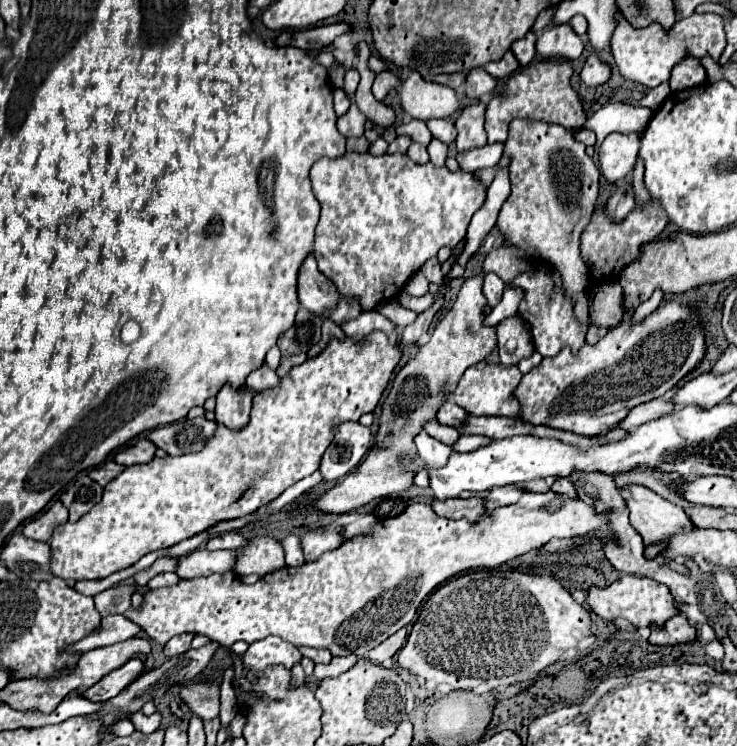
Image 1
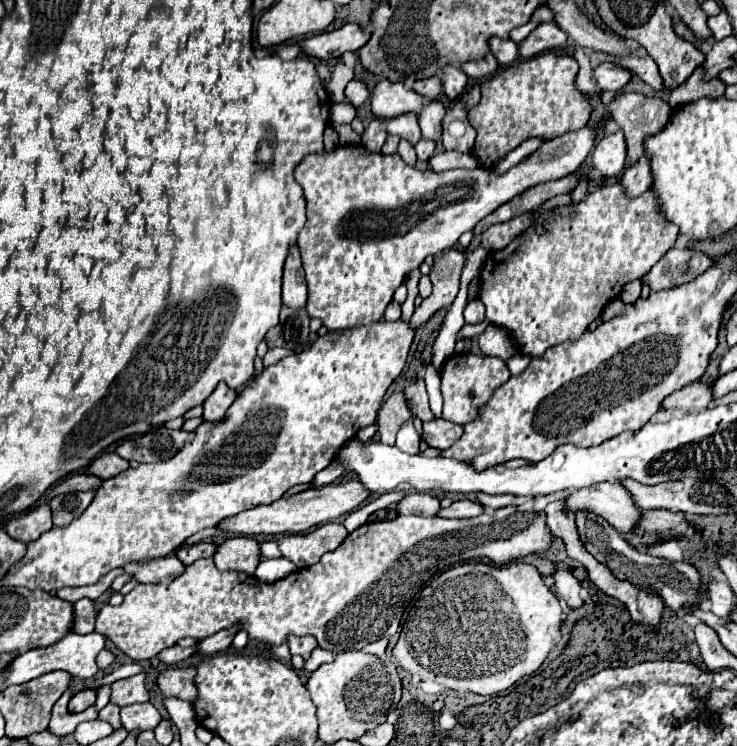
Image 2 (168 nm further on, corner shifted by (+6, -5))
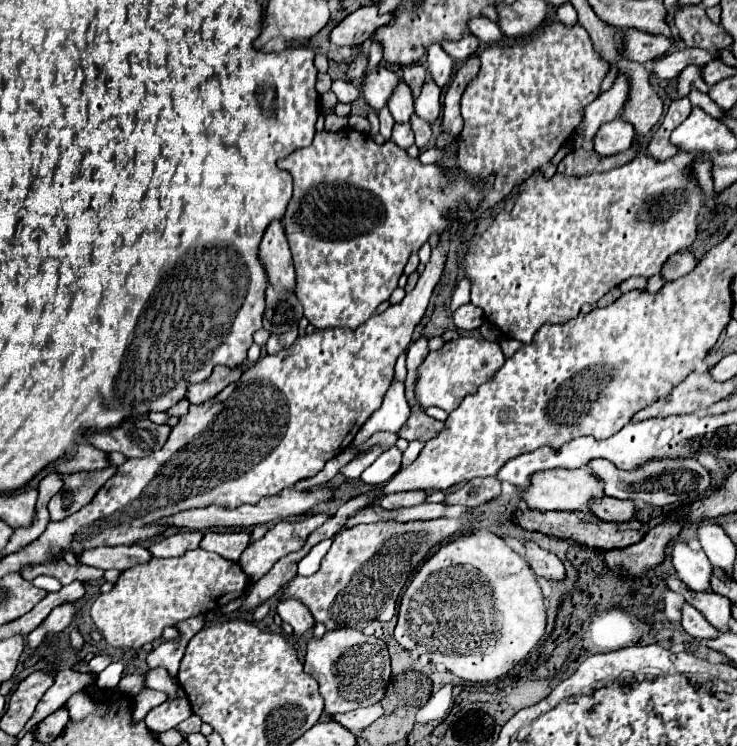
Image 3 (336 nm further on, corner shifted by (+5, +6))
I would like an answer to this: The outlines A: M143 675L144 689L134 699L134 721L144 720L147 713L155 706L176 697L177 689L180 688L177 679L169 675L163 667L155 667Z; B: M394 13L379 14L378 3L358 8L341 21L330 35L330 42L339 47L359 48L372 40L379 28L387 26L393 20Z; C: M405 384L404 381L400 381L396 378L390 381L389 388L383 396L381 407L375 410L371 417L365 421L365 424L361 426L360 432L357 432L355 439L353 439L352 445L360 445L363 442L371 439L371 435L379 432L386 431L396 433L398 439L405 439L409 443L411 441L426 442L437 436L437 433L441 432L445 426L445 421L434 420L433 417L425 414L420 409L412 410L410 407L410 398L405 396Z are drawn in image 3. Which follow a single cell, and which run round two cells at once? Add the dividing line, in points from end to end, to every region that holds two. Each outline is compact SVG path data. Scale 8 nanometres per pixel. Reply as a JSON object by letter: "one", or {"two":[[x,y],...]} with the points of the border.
{"A":{"two":[[144,688],[162,690],[168,698]]},"B":"one","C":{"two":[[412,410],[404,421],[397,432]]}}

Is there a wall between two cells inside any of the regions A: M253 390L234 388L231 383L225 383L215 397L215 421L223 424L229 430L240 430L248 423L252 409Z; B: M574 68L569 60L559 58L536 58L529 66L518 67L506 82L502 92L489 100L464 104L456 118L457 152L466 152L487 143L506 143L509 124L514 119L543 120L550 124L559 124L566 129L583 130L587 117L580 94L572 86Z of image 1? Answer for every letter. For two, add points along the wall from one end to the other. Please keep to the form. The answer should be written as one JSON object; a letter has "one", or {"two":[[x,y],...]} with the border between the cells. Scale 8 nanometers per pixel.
{"A":"one","B":{"two":[[486,100],[483,128],[487,142]]}}

